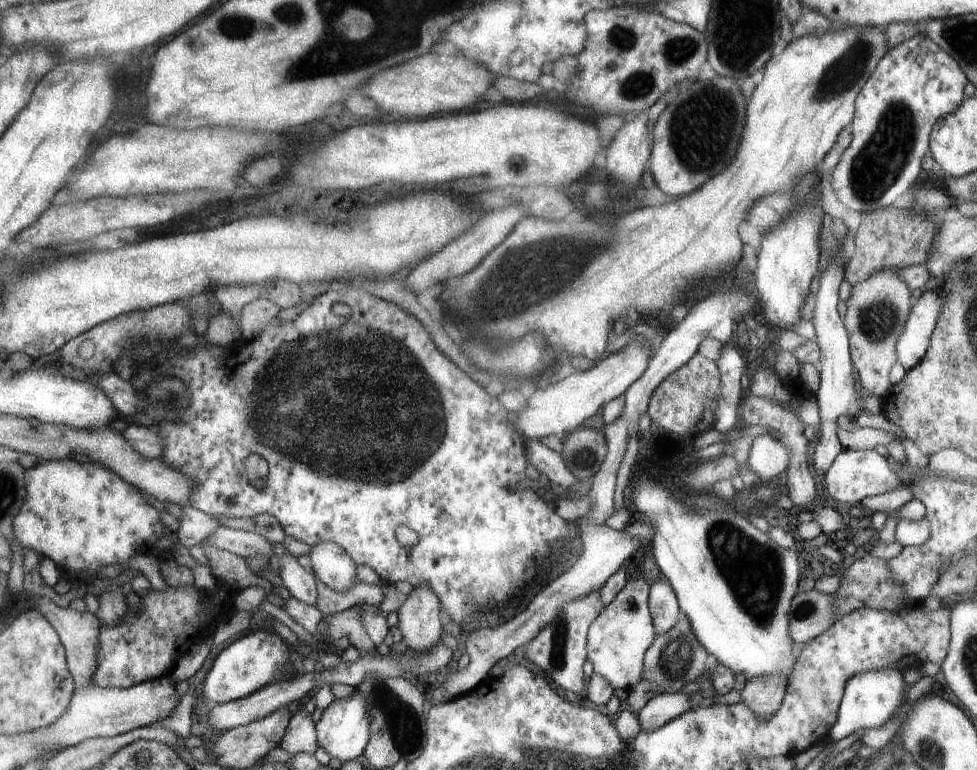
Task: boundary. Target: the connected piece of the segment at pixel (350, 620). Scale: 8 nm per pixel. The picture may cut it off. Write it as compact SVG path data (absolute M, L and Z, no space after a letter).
M355 605L339 614L323 615L323 619L329 624L330 640L339 640L343 636L349 637L351 644L359 654L378 658L376 644L370 637L368 630L364 627L360 606Z

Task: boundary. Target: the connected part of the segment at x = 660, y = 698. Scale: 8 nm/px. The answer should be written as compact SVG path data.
M659 693L651 697L636 717L641 729L656 729L690 708L688 694Z

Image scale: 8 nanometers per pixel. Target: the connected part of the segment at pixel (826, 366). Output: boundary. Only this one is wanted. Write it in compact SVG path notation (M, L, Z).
M840 245L838 252L833 259L830 259L824 270L819 270L818 289L814 293L815 302L813 307L813 318L810 320L815 329L815 342L818 348L819 360L817 362L819 370L818 389L816 390L813 399L818 406L818 415L820 418L817 425L817 444L813 449L813 460L810 462L813 465L813 470L821 478L831 466L833 459L841 452L842 446L839 444L838 438L835 435L836 426L835 420L837 416L843 414L849 418L853 417L859 411L865 411L870 415L881 413L880 398L875 395L869 395L865 398L860 398L859 392L853 389L853 376L851 376L852 364L848 351L848 338L845 327L842 323L842 318L837 315L837 288L842 280L844 280L844 270L847 261L844 247Z

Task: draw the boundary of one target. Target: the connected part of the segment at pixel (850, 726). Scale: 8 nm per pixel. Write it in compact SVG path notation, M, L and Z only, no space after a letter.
M881 667L853 675L844 684L843 698L836 712L836 722L828 732L828 741L837 741L859 728L880 727L903 700L903 674L893 667Z

